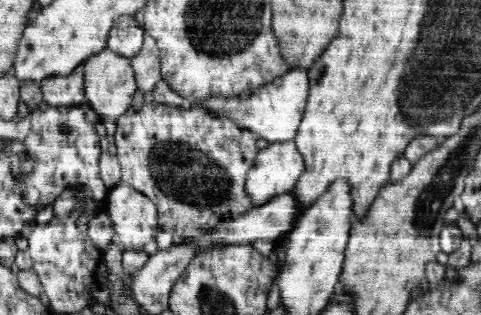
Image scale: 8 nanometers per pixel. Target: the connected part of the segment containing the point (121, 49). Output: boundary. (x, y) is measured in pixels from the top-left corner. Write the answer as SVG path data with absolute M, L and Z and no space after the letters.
M121 17L109 31L106 46L125 58L133 58L142 48L144 34L134 17Z

